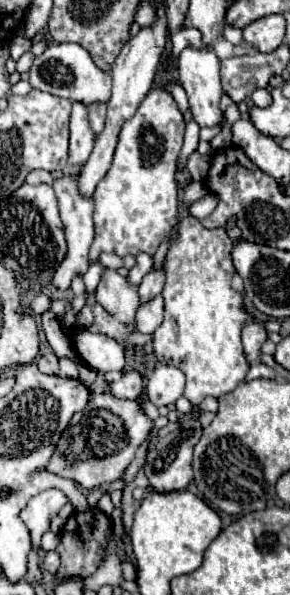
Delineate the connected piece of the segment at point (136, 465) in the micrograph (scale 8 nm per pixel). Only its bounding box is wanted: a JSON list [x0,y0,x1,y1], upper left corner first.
[124,443,148,483]

